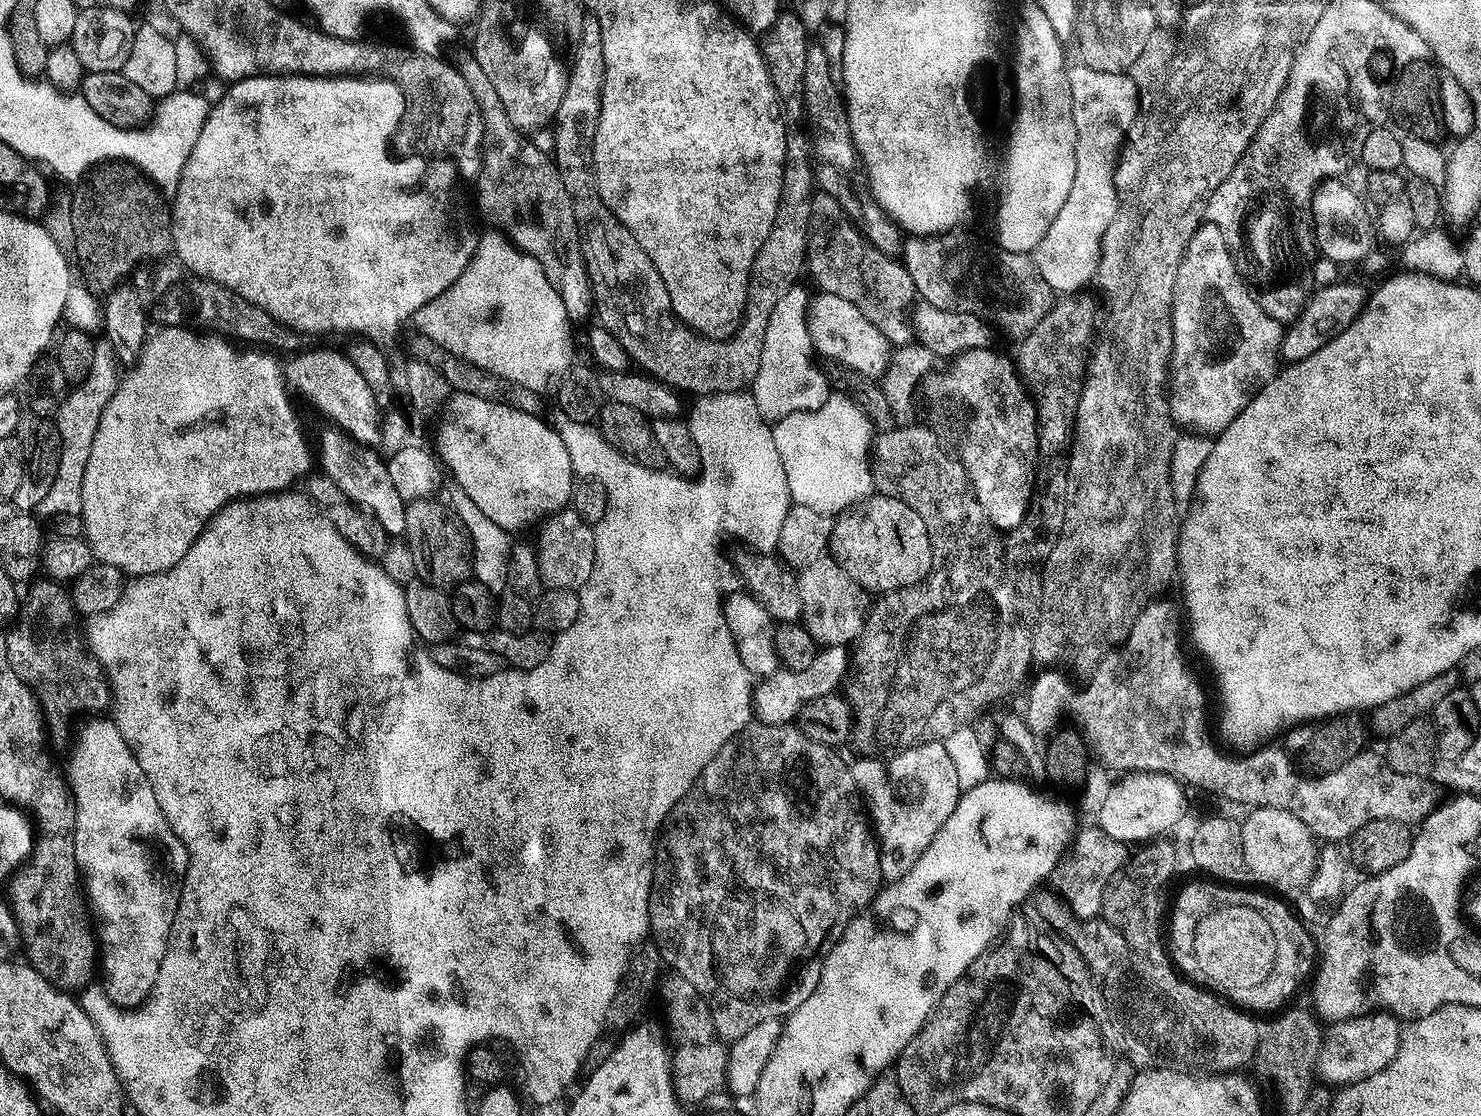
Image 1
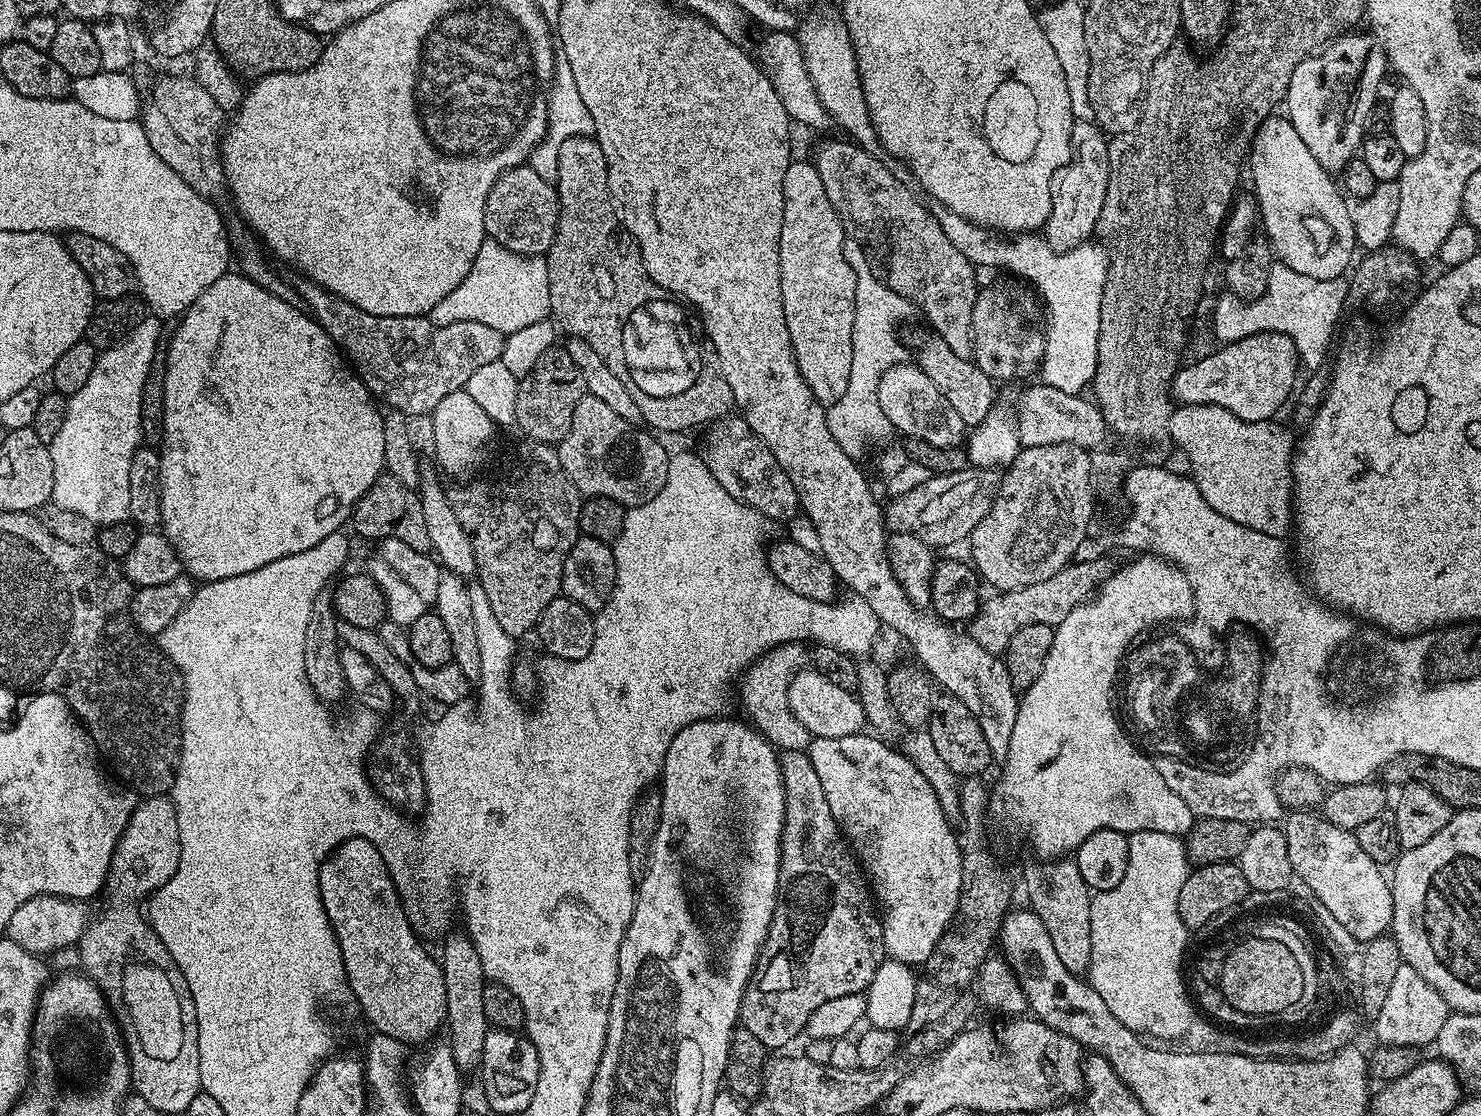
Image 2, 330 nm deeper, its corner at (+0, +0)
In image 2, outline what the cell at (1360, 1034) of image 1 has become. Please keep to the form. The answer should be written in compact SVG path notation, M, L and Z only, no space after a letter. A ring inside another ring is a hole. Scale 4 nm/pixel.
M1400 963L1386 997L1382 1002L1382 1010L1374 1018L1376 1024L1377 1041L1380 1044L1393 1044L1394 1046L1410 1046L1411 1048L1423 1049L1424 1044L1435 1045L1442 1026L1445 1025L1450 1009L1446 998L1414 970L1414 966Z

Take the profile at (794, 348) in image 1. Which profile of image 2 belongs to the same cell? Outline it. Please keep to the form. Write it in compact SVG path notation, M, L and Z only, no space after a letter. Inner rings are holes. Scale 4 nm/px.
M800 158L793 159L786 170L786 178L782 178L782 198L784 213L780 239L780 277L786 326L790 330L794 358L798 362L798 370L806 386L810 386L814 398L818 398L820 404L831 406L839 402L842 394L846 394L846 386L850 386L850 362L854 338L856 279L854 270L850 270L850 262L846 262L844 227L840 215L836 213L836 208L830 206L830 198L826 198L826 186L822 186L822 178L815 163L808 161L807 164Z

